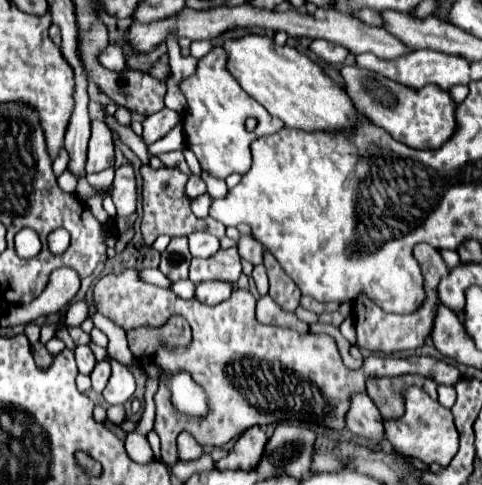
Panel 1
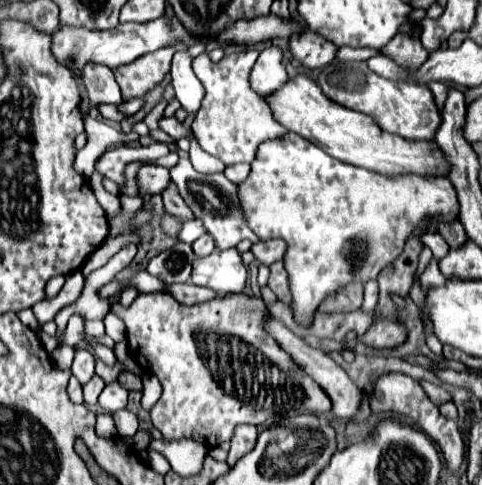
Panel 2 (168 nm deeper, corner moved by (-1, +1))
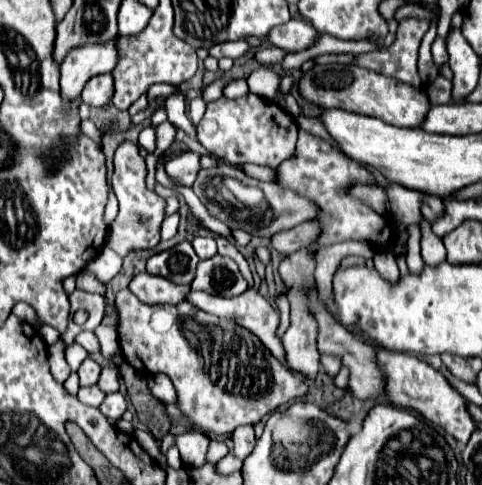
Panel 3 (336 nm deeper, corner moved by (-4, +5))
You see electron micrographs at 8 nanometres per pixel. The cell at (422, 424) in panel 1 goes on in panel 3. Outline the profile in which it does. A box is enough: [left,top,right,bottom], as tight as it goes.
[314,303,386,401]

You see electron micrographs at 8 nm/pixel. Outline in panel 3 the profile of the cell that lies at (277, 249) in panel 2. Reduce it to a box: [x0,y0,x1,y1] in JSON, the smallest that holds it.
[272,221,320,255]

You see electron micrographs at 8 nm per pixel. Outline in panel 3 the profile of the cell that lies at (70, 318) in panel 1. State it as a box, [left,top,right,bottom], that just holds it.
[128,273,190,303]

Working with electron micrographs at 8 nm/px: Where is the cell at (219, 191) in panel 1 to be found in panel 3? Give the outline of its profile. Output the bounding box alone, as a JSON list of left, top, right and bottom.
[166,93,196,139]

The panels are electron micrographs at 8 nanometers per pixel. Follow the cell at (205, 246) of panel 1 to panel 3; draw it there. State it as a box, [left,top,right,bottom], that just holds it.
[192,235,216,259]

